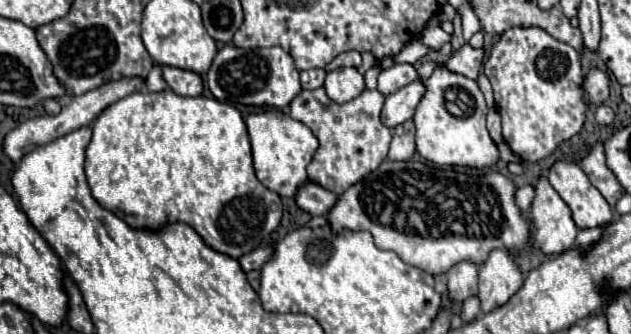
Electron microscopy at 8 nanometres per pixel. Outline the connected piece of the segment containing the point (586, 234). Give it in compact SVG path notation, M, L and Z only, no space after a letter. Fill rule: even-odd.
M595 227L595 229L581 229L579 231L579 235L577 235L577 249L589 249L595 241L599 241L599 237L601 237L601 233L603 233L603 227Z

